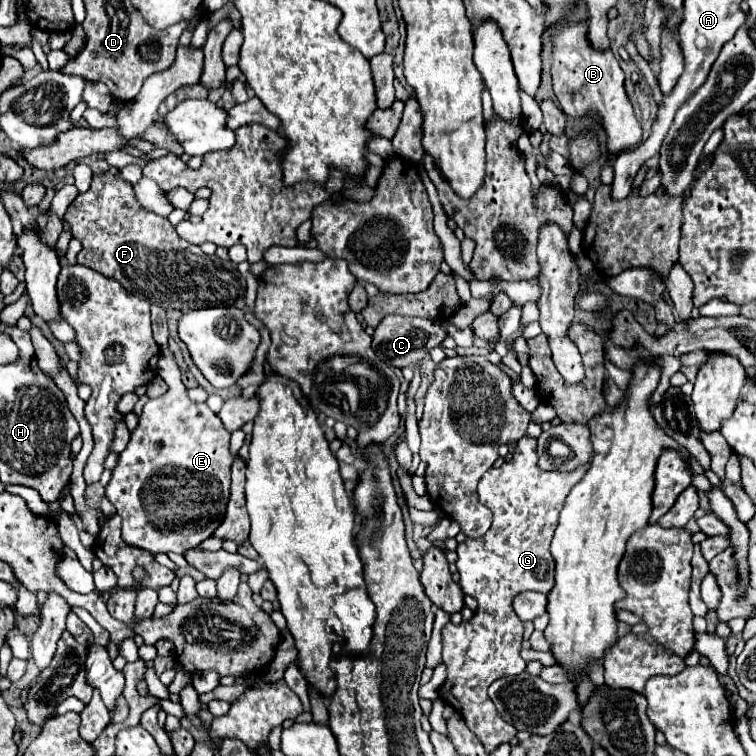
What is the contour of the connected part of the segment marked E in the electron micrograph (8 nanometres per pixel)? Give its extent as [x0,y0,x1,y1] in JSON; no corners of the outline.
[106,350,234,554]

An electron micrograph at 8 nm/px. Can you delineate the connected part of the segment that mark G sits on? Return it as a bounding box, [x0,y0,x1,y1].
[440,436,588,752]

